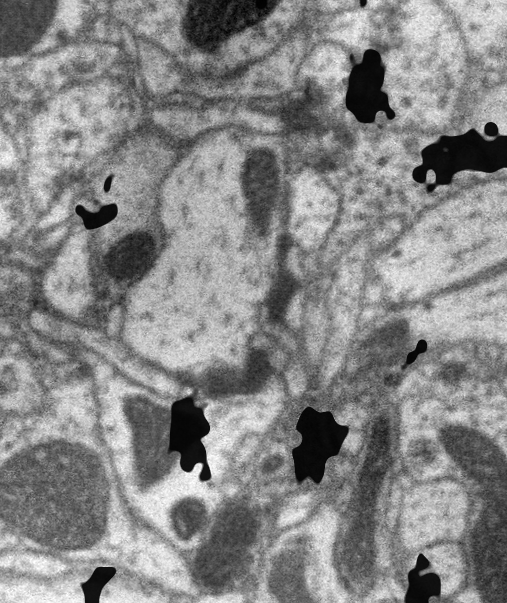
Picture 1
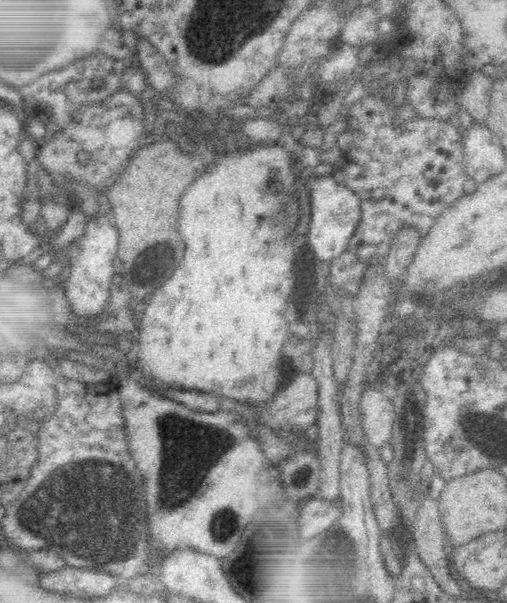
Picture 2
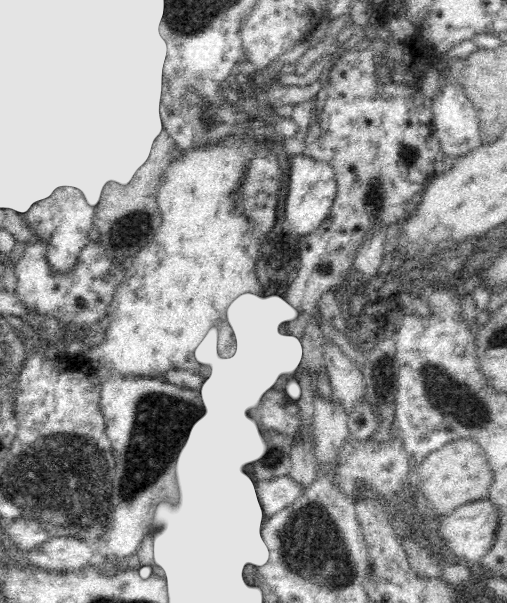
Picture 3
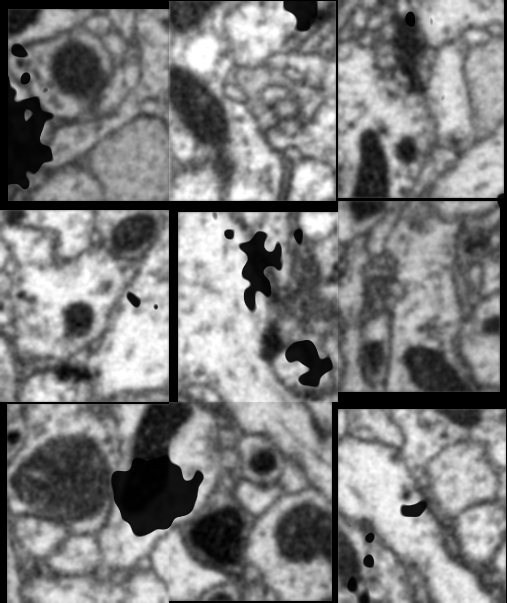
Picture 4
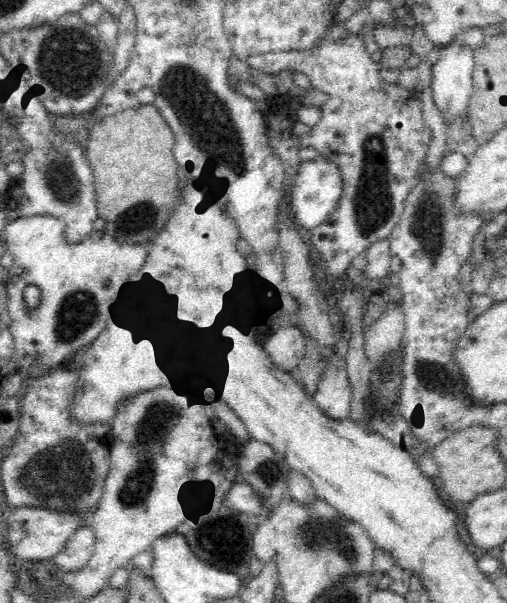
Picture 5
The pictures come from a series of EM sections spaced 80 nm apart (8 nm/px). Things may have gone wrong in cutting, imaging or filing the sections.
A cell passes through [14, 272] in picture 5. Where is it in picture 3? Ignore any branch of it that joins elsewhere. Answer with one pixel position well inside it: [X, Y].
[84, 297]

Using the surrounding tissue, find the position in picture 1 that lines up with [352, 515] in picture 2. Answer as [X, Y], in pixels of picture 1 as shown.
[317, 512]

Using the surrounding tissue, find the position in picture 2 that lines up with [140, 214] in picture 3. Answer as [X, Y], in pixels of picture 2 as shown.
[166, 241]

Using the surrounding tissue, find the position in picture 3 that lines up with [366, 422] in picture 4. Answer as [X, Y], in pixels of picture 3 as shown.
[367, 415]

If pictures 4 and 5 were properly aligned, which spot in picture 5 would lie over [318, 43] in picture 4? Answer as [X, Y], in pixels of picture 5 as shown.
[321, 42]

